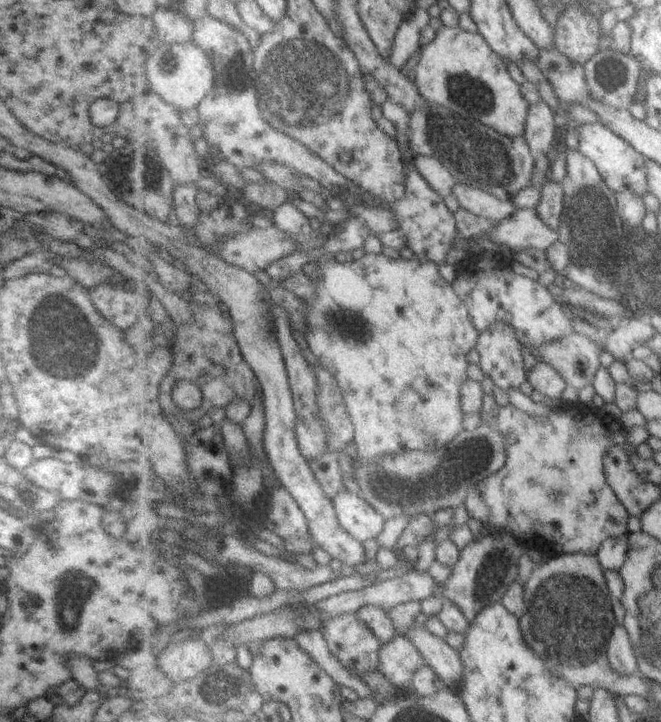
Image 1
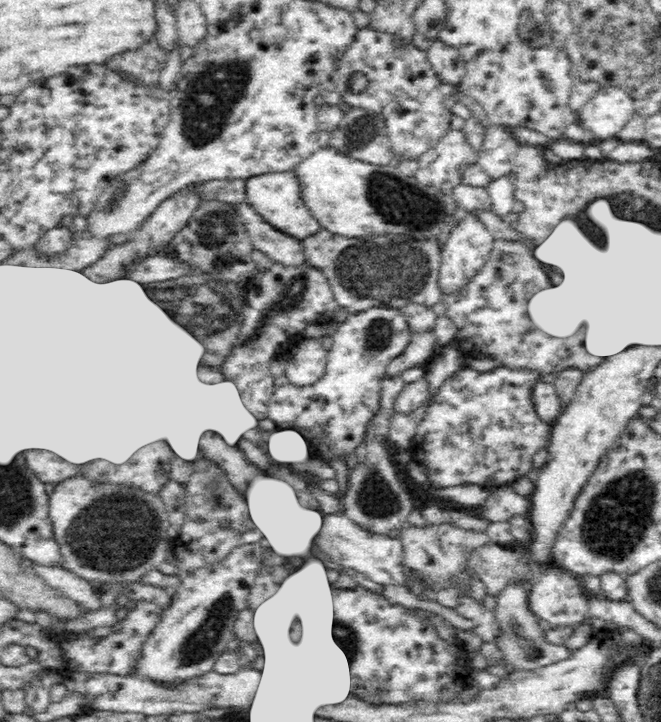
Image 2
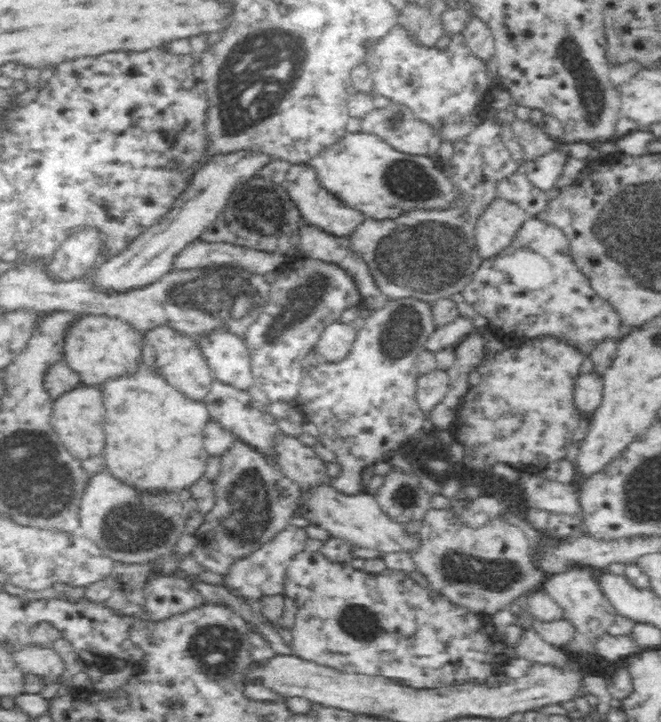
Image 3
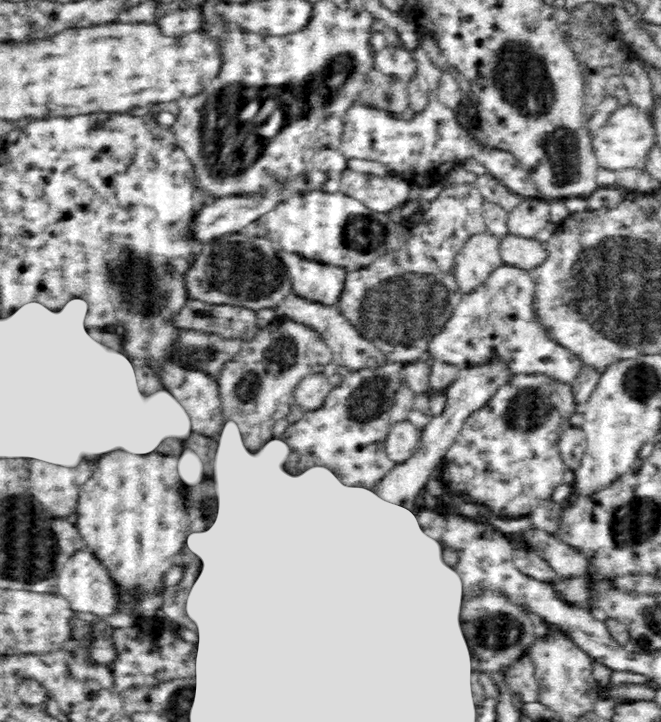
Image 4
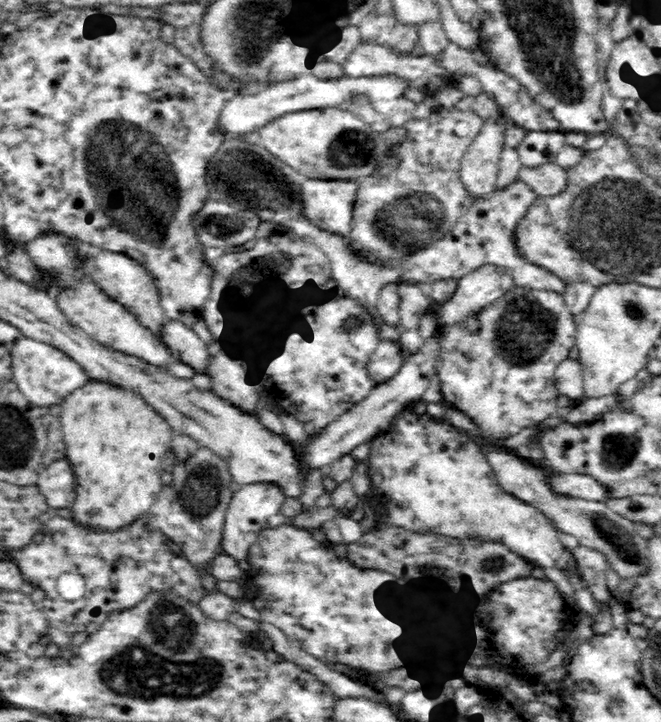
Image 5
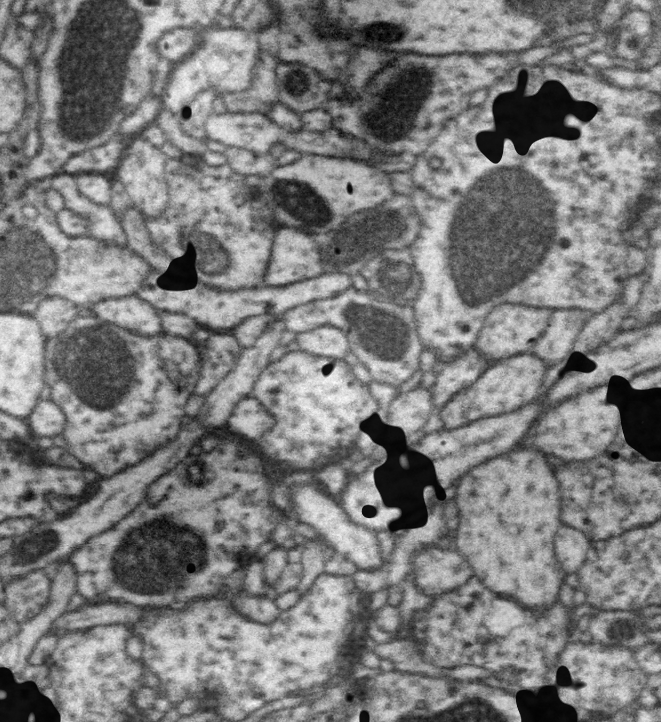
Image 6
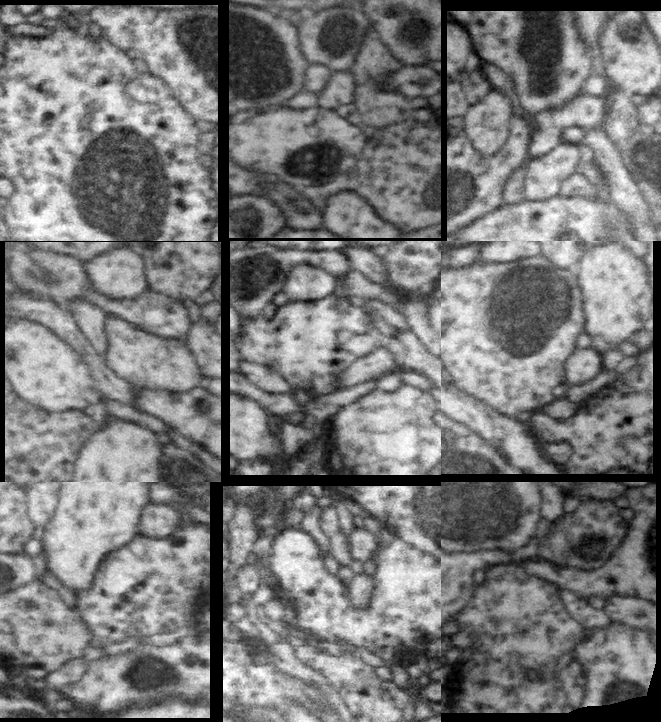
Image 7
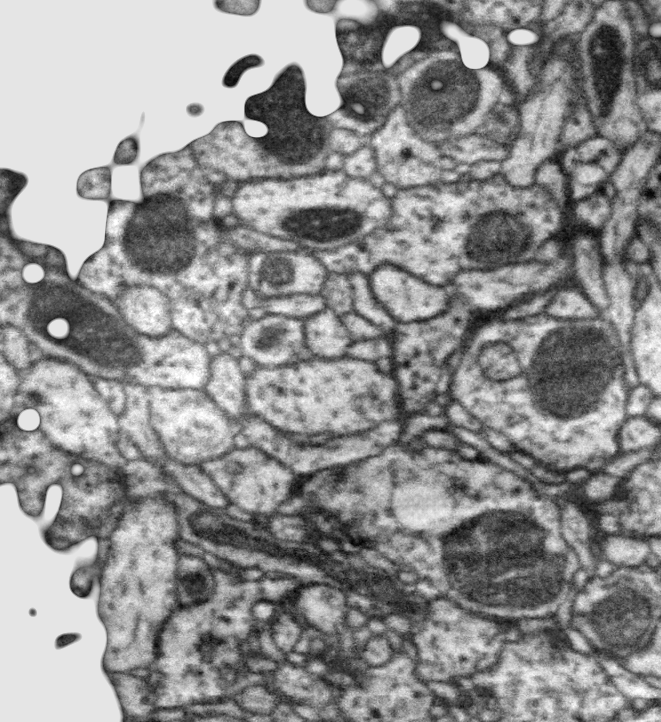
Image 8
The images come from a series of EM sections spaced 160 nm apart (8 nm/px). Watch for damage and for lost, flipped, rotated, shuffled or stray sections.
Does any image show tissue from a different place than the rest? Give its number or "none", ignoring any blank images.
1

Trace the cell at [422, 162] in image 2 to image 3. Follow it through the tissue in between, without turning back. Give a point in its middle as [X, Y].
[430, 255]

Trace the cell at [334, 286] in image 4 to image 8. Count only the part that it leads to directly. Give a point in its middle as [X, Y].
[405, 296]

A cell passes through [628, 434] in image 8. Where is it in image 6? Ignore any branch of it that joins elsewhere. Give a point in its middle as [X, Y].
[48, 420]

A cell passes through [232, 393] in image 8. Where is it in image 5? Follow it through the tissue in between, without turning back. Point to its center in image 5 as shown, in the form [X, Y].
[230, 381]

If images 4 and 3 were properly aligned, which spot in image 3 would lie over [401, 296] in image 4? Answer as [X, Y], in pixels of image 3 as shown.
[427, 247]

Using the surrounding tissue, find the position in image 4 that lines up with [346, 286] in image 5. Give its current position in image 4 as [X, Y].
[352, 377]

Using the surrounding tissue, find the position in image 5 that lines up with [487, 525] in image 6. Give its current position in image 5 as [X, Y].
[134, 476]

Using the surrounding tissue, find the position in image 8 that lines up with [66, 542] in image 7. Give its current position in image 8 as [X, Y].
[111, 598]

